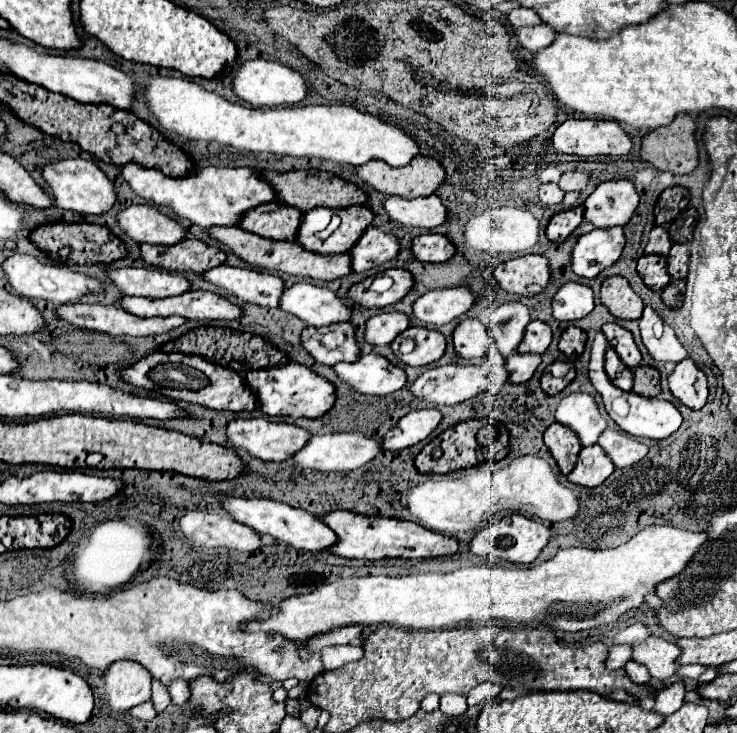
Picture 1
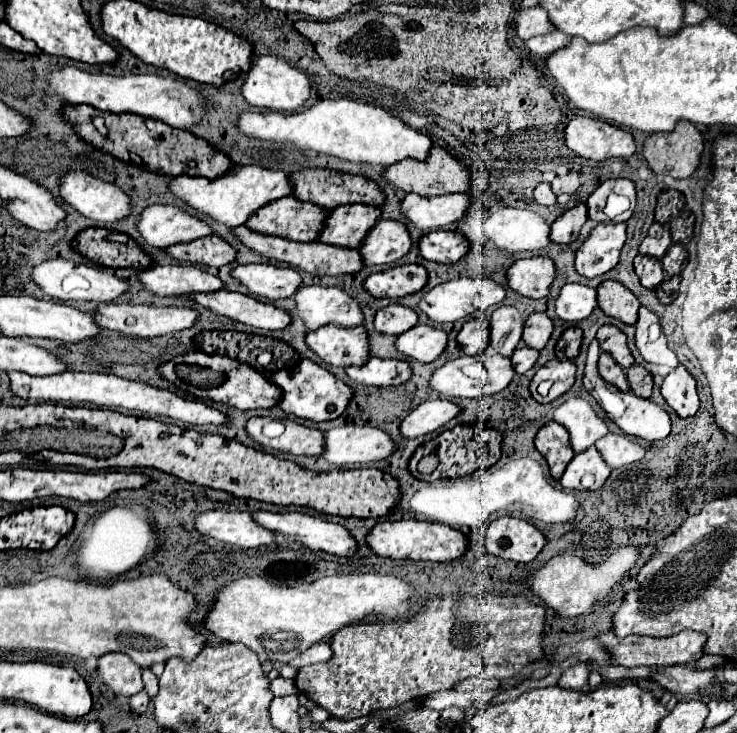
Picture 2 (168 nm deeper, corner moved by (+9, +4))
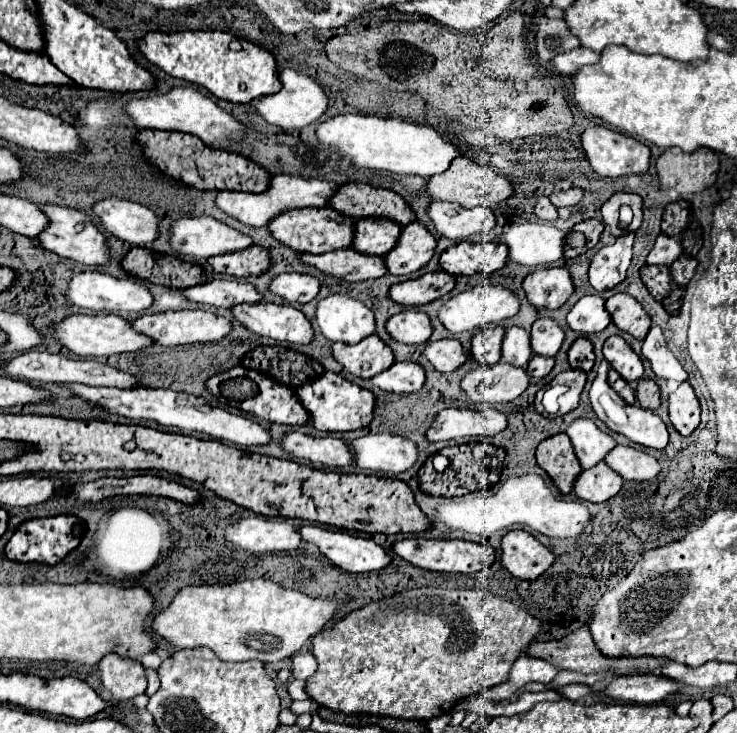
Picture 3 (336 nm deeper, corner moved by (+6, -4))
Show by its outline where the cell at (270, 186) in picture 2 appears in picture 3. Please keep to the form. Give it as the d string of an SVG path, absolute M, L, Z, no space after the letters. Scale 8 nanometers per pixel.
M274 175L270 179L270 187L264 193L218 191L216 203L230 217L236 217L238 221L252 225L252 227L262 227L262 225L268 225L282 211L302 209L302 207L326 207L328 201L332 199L332 195L338 191L338 187L340 187L340 183L334 183L334 181L302 179L302 177L292 177L292 175Z

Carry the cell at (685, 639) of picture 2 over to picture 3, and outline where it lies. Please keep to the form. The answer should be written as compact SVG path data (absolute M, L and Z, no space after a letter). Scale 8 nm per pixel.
M578 629L570 635L566 635L564 639L560 641L546 641L546 643L530 643L530 647L526 647L524 655L528 657L536 657L536 659L544 659L548 663L552 663L556 669L560 671L580 671L580 673L598 673L598 671L610 671L610 669L616 669L616 671L626 671L626 669L640 669L640 671L650 671L650 669L658 669L660 665L666 663L666 659L654 659L654 657L624 657L624 659L610 659L610 657L604 657L594 641L592 641L592 635L588 629Z

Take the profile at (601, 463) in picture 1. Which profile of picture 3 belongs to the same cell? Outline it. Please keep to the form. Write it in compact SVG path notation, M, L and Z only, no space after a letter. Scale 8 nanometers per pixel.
M600 461L592 469L584 469L578 475L578 481L574 483L574 495L578 495L584 501L594 501L594 503L604 503L610 497L618 495L622 489L624 479L610 469L604 461Z

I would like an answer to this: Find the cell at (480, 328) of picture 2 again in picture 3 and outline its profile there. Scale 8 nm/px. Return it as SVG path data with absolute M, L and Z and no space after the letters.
M490 327L474 335L472 339L472 353L484 365L494 365L500 361L500 345L504 339L504 327Z

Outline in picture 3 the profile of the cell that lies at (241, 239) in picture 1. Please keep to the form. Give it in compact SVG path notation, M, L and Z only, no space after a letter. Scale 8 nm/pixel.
M352 247L350 249L338 249L332 253L322 255L300 255L304 263L314 265L316 269L334 275L344 281L368 281L378 279L386 275L386 263L384 257L378 255L366 255L358 253Z

